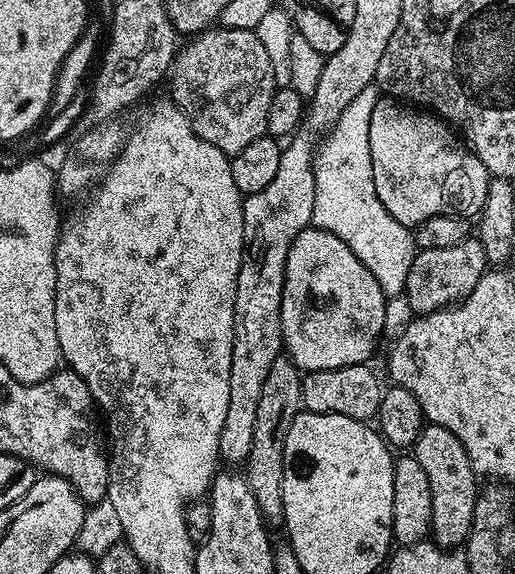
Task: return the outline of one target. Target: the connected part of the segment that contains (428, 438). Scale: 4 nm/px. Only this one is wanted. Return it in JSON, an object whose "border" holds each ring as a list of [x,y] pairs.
{"border":[[[428,423],[420,430],[414,446],[414,456],[430,479],[430,507],[432,508],[431,540],[449,551],[465,544],[472,530],[472,516],[476,510],[478,475],[472,470],[466,447],[446,427]]]}

